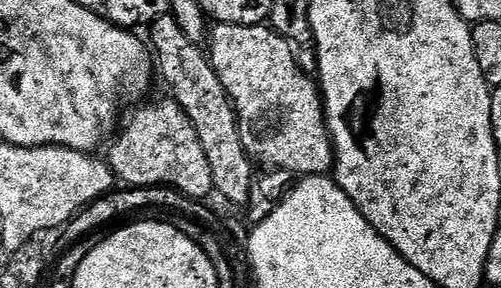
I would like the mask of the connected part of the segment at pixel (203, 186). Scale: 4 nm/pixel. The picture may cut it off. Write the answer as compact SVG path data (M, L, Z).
M165 98L131 113L126 128L119 130L109 144L109 167L130 187L173 187L189 199L205 200L205 195L214 191L214 182L208 157L204 157L204 145L200 145L200 137L196 137L196 129L180 105L173 98Z

